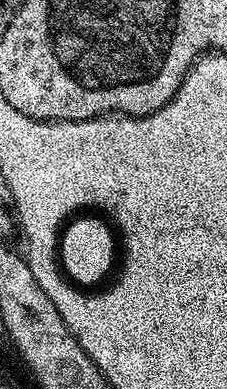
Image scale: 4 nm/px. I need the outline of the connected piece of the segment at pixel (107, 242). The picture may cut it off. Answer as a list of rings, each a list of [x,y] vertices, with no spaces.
[[[84,202],[82,210],[68,210],[67,221],[61,231],[53,237],[53,254],[62,274],[73,286],[79,286],[90,294],[109,294],[117,282],[121,282],[121,274],[125,274],[125,261],[129,258],[129,246],[121,239],[125,230],[120,230],[121,222],[117,222],[117,214],[113,208],[97,206],[97,202]]]

